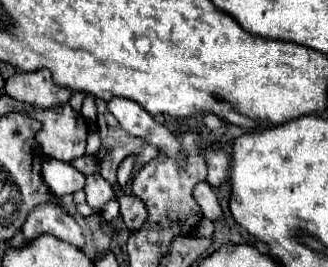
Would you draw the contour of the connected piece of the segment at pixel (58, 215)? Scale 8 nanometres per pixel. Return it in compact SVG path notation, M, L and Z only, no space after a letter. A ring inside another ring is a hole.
M41 204L29 214L23 226L23 240L33 242L39 234L51 234L67 244L73 244L75 248L85 246L83 228L55 204Z

